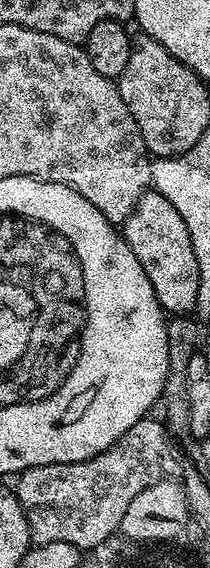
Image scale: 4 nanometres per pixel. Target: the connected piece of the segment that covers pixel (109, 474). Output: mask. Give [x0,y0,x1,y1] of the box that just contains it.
[16,419,182,551]

